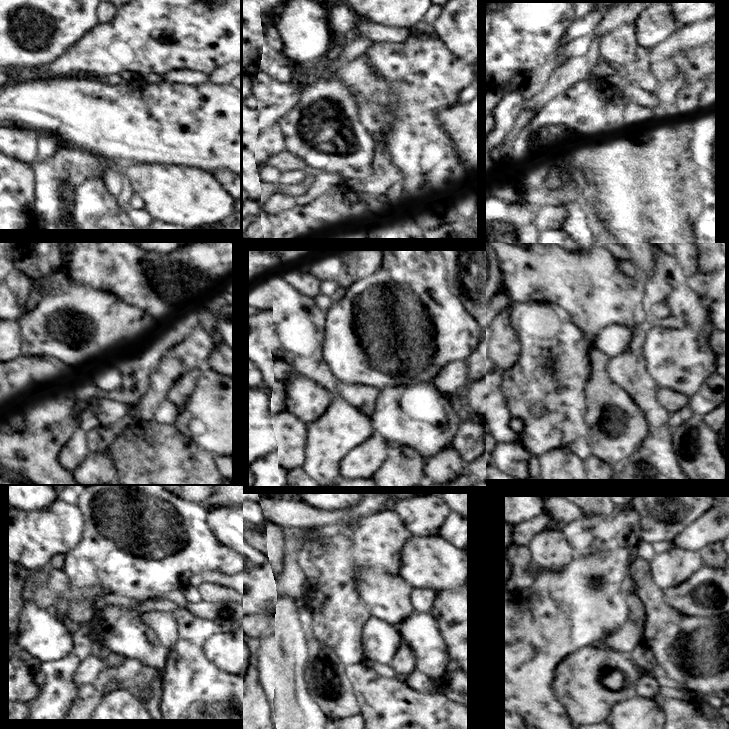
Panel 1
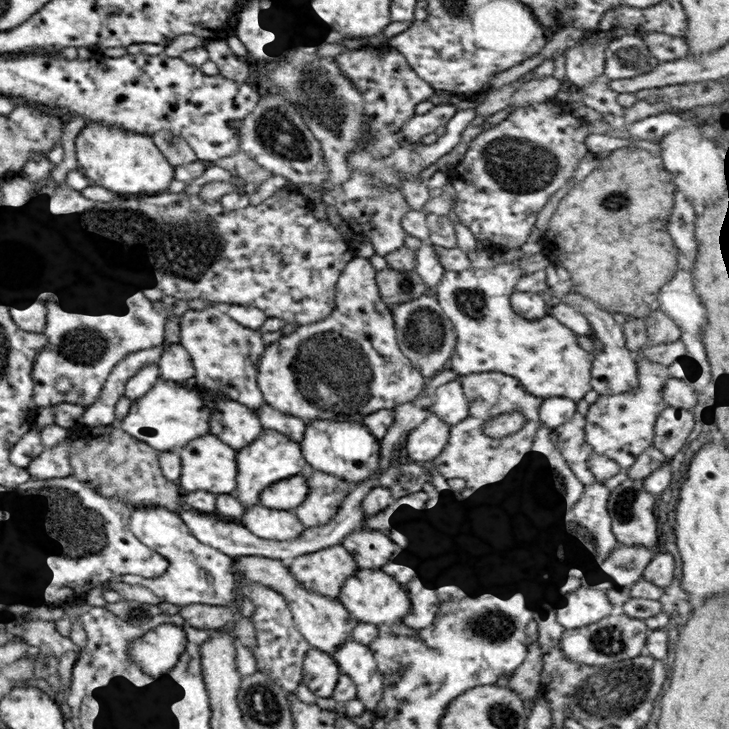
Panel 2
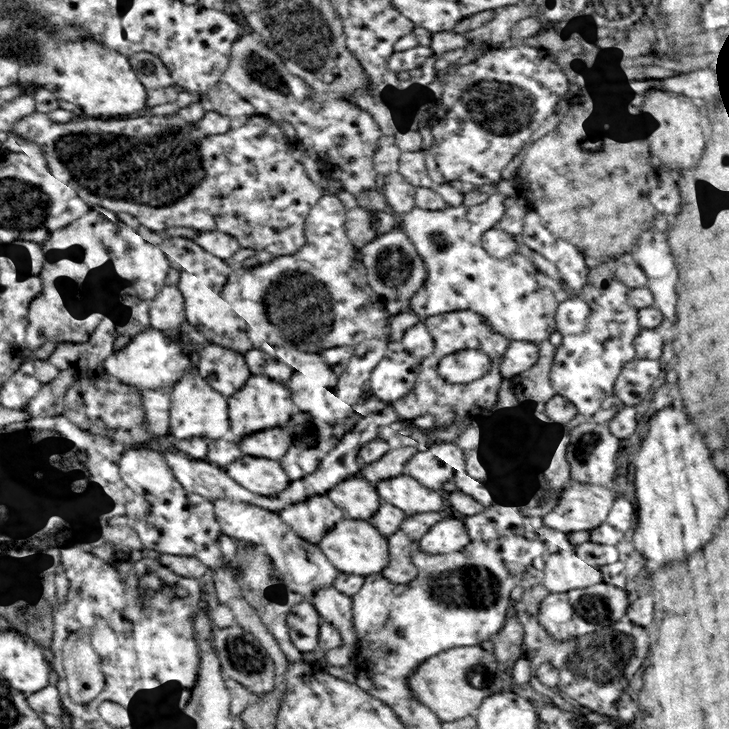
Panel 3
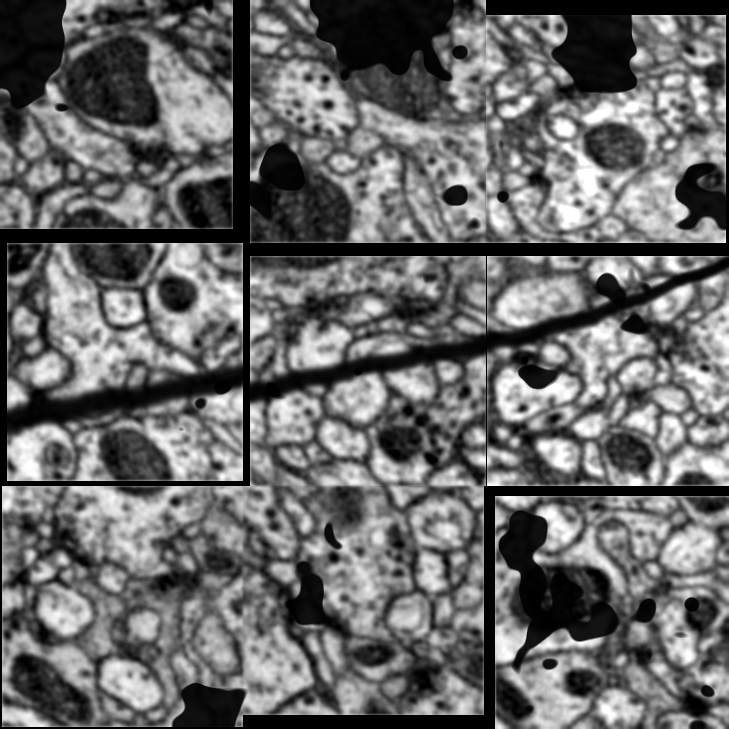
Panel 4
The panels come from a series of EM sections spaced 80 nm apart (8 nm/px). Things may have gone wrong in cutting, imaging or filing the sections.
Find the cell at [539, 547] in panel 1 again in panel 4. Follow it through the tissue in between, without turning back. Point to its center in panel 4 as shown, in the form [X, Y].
[552, 527]

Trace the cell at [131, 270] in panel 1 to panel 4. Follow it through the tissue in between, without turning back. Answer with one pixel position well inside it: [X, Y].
[322, 227]

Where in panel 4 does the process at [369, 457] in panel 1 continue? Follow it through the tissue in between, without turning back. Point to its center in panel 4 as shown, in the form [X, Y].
[335, 438]

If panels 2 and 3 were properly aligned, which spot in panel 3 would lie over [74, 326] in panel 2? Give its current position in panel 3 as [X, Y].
[70, 268]

